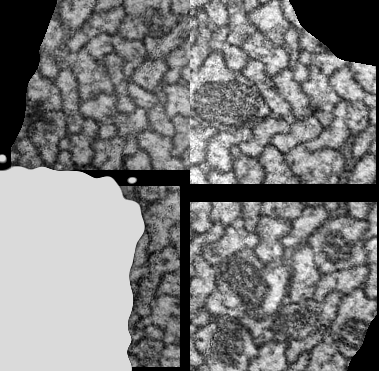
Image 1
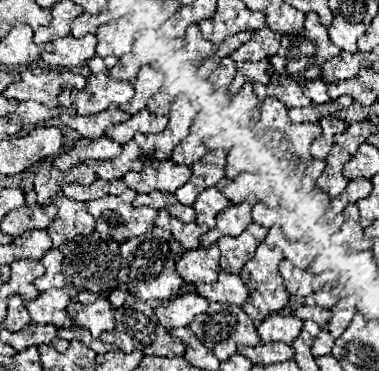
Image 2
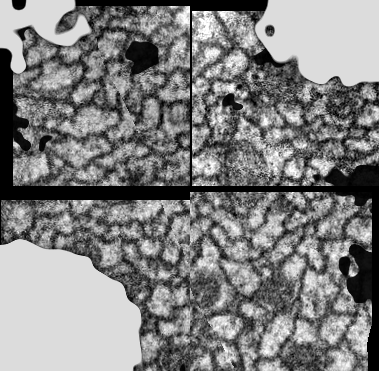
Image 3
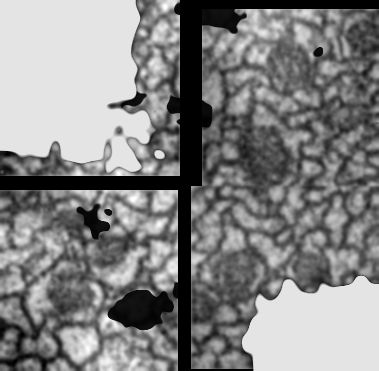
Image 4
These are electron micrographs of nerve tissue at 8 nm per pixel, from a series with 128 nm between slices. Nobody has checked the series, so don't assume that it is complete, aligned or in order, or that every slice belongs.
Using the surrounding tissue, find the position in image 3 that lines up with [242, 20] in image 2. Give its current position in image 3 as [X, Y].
[220, 38]

